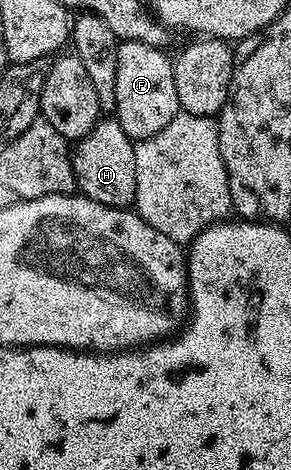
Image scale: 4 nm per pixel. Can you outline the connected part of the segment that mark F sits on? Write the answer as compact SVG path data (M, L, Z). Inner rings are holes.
M122 40L117 45L115 68L115 119L123 126L129 139L144 142L162 135L172 120L178 119L181 103L175 94L175 74L170 53L147 42Z

